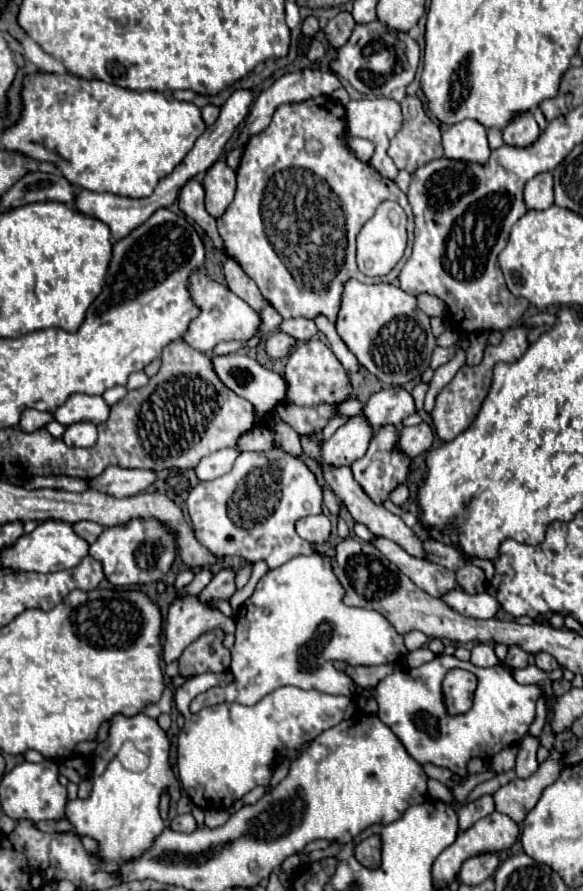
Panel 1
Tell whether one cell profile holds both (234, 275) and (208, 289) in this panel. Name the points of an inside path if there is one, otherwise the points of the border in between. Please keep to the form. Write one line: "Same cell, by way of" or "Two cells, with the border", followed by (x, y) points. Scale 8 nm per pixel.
Two cells, with the border (226, 285), (237, 297), (245, 301), (251, 309), (260, 312)

